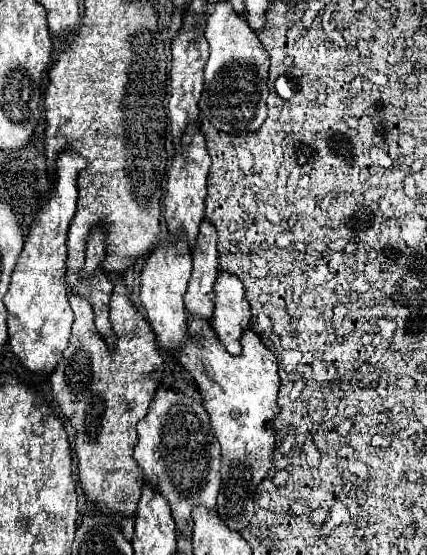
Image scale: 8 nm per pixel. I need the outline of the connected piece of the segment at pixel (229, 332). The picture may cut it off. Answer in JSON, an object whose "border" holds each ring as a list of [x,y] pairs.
{"border":[[[220,272],[216,282],[216,310],[212,328],[218,340],[232,356],[242,354],[240,338],[250,326],[250,304],[244,294],[244,284],[226,272]]]}

